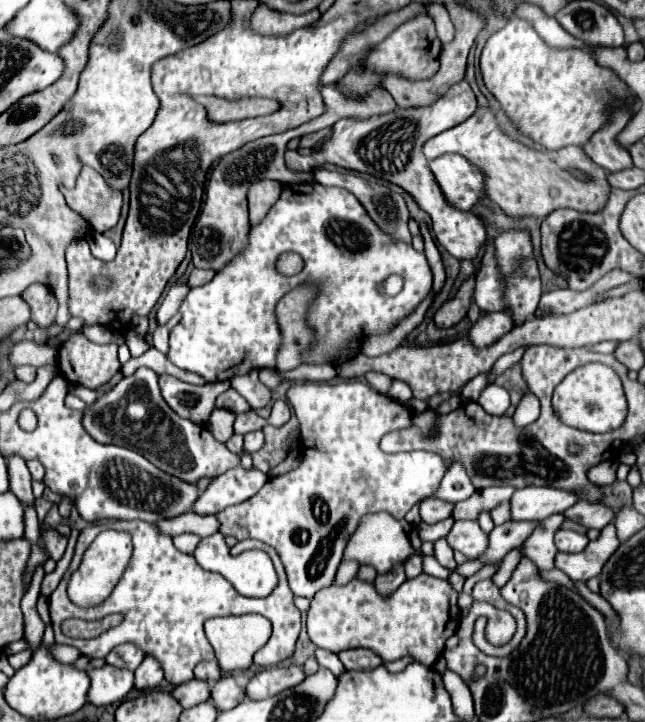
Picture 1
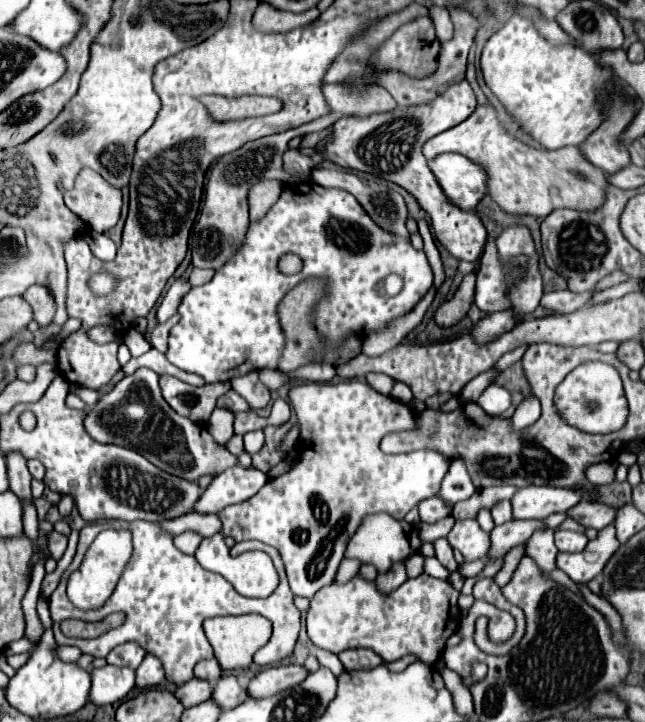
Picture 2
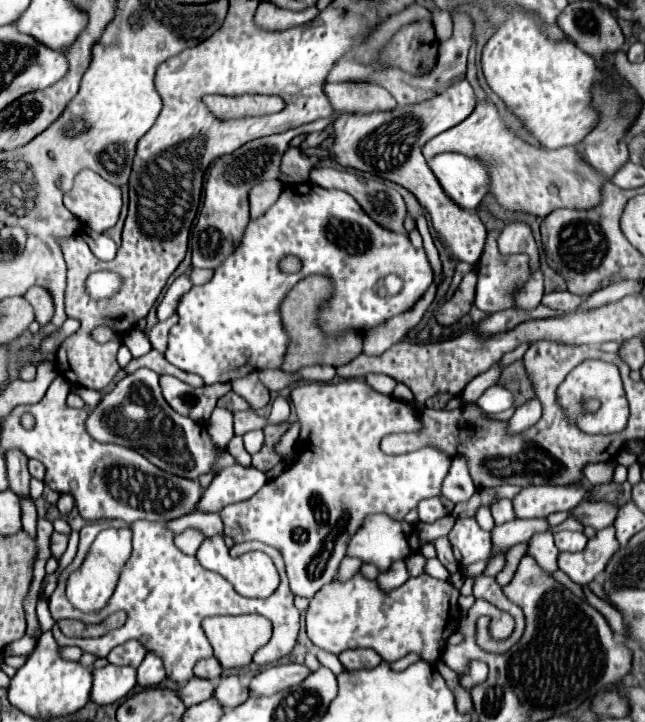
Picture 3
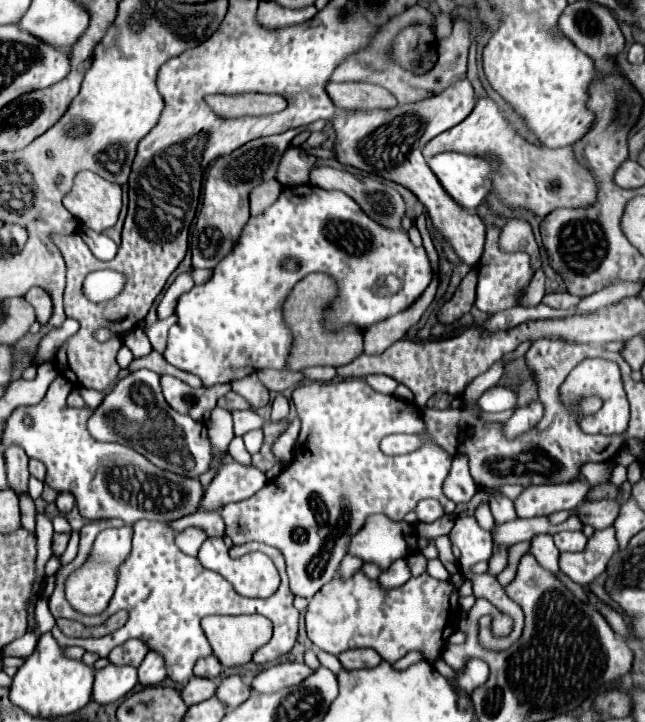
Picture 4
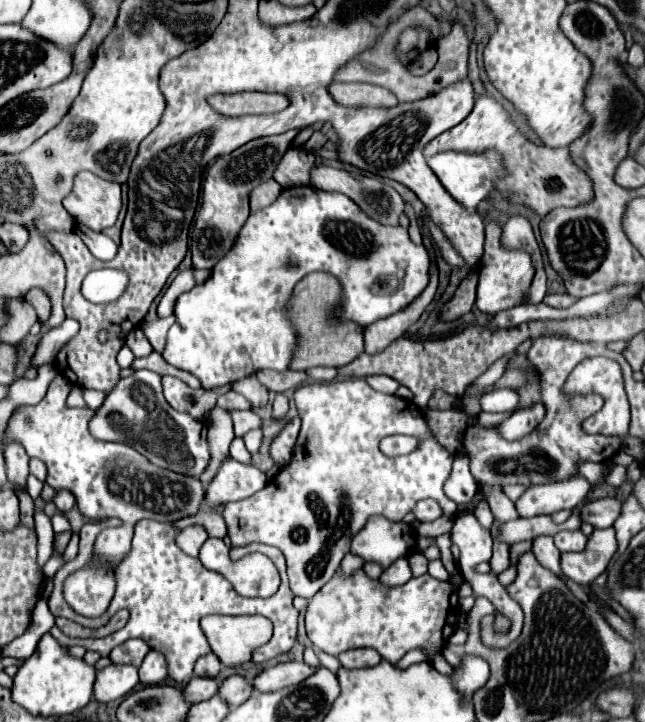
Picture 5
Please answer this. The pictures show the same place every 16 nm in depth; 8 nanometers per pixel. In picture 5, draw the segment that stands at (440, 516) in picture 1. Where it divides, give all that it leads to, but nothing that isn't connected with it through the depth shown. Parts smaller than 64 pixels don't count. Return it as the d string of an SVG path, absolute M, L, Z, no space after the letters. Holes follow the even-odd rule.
M420 500L420 502L412 508L412 514L416 516L418 522L430 522L430 520L436 520L438 516L442 516L440 506L434 504L434 500Z

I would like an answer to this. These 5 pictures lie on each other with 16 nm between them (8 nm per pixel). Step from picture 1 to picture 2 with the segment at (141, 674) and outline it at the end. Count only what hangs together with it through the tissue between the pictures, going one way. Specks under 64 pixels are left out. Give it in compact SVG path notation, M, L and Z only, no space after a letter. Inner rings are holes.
M146 654L142 664L136 668L136 686L146 690L152 686L158 686L164 680L164 668L160 660L152 654Z

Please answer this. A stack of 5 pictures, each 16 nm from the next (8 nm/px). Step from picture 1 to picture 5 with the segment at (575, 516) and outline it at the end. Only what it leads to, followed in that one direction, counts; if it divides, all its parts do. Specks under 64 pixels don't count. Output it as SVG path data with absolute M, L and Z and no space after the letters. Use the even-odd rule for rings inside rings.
M600 498L582 506L582 520L594 528L608 528L622 514L622 502L618 498Z

